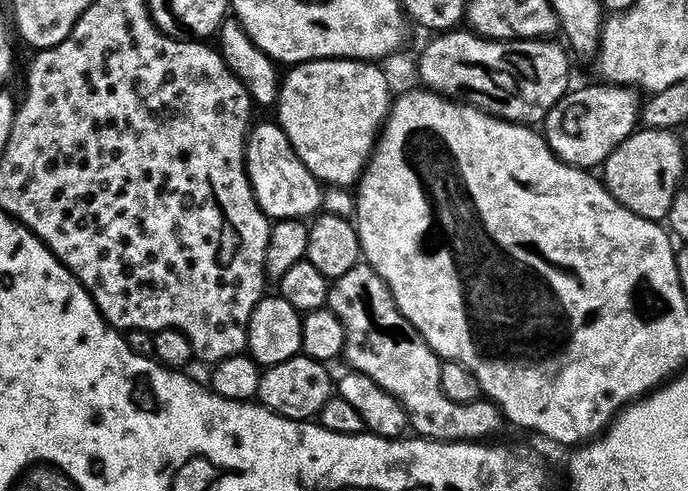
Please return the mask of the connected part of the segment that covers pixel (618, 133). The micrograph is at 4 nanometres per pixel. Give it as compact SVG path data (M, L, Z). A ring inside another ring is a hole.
M628 86L604 87L608 88L573 91L564 97L562 103L554 105L543 121L542 132L549 148L565 164L574 168L599 169L614 149L632 137L641 123L642 104L640 106L640 96L636 90Z

